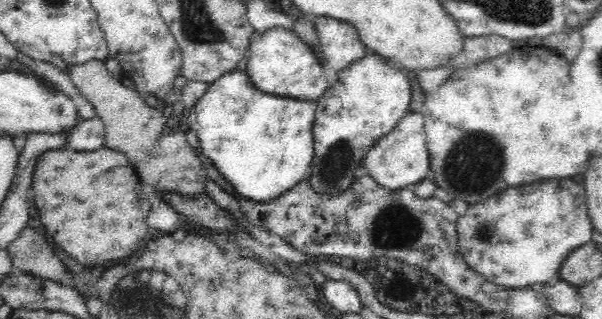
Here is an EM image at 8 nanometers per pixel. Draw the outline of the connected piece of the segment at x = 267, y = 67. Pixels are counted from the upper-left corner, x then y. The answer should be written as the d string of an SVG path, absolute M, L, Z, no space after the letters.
M274 27L268 29L261 37L252 39L250 42L249 58L246 64L246 74L255 88L263 93L275 94L279 97L288 97L295 99L318 100L327 89L327 75L324 65L319 64L315 51L311 50L307 44L304 44L291 30Z

